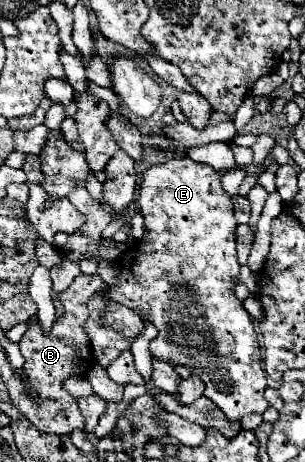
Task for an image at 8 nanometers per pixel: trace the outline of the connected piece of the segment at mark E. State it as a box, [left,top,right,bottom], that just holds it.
[83,153,269,421]

